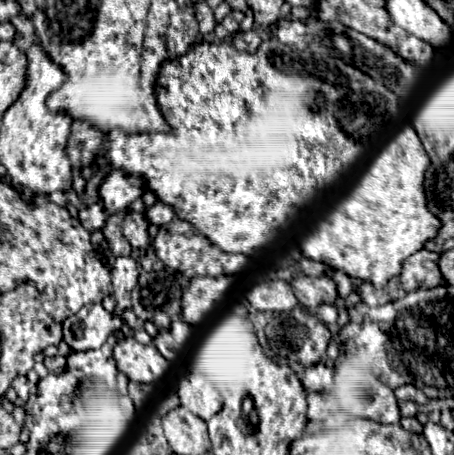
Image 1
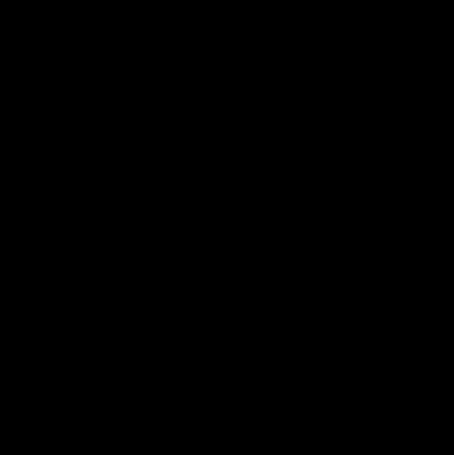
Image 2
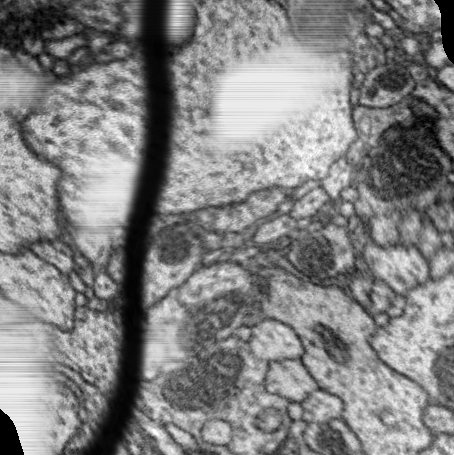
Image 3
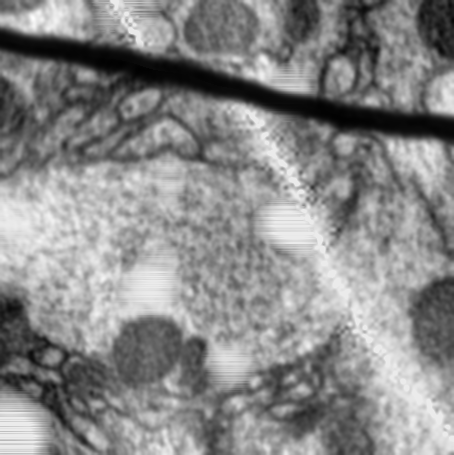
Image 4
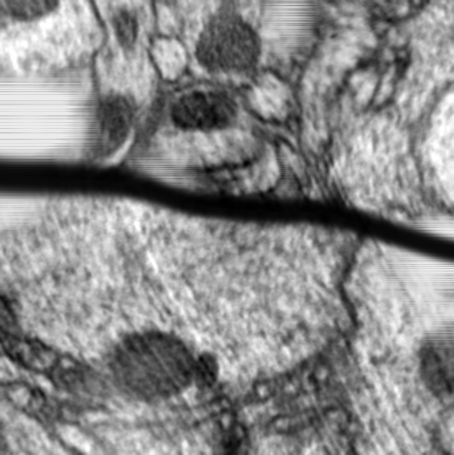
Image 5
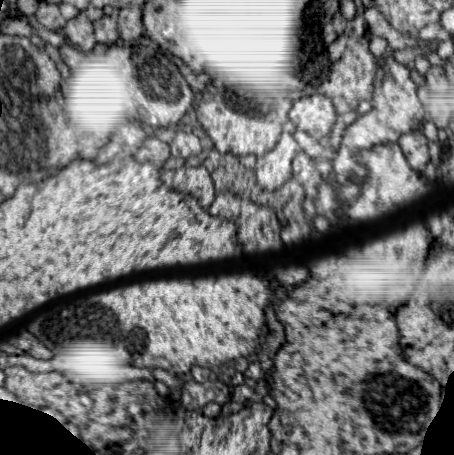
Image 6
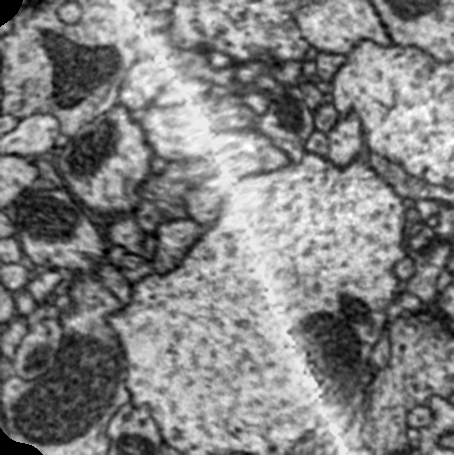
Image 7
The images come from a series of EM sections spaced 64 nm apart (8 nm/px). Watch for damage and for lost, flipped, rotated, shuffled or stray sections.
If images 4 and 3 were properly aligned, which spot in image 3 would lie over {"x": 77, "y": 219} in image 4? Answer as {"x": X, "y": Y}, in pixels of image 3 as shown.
{"x": 286, "y": 139}

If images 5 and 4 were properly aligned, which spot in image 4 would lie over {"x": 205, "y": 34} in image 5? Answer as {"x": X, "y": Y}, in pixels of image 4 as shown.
{"x": 195, "y": 9}

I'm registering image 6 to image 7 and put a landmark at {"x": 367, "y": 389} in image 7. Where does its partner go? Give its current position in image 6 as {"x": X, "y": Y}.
{"x": 55, "y": 365}

